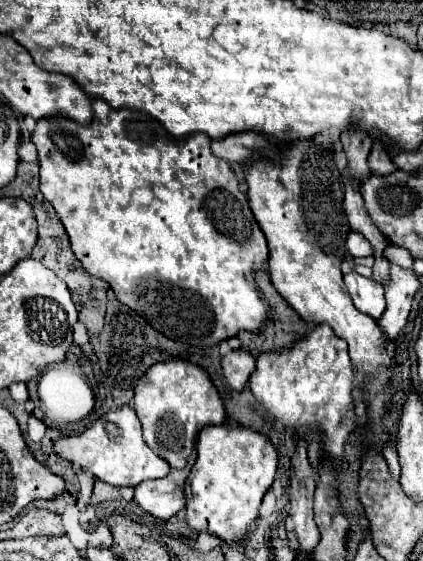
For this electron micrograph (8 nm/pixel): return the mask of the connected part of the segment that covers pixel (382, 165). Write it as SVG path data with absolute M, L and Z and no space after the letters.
M379 140L373 142L371 154L369 154L369 168L373 174L379 174L379 176L385 176L385 174L391 174L397 170L397 166L391 162L385 146Z

